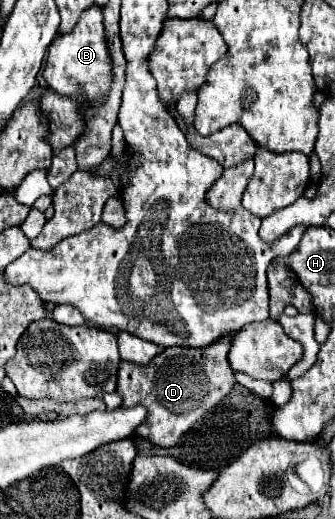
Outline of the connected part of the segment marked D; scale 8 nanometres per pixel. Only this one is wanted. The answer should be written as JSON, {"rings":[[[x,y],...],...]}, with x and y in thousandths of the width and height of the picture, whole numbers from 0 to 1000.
{"rings":[[[687,647],[633,663],[633,671],[490,671],[448,701],[358,697],[352,755],[370,767],[364,782],[436,782],[442,809],[406,829],[406,840],[507,863],[519,859],[633,782],[669,771],[699,748],[704,730],[681,697]]]}

